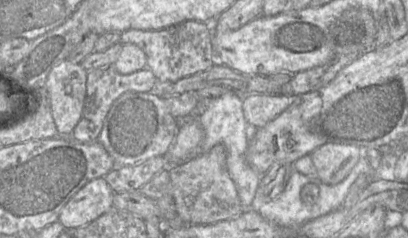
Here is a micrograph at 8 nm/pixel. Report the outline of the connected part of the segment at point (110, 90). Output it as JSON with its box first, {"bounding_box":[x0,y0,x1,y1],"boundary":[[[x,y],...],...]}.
{"bounding_box":[71,65,158,143],"boundary":[[[113,65],[87,70],[86,97],[82,117],[73,129],[71,137],[83,143],[96,141],[103,127],[105,117],[113,102],[126,92],[150,92],[158,80],[147,67],[129,74],[117,72]]]}

